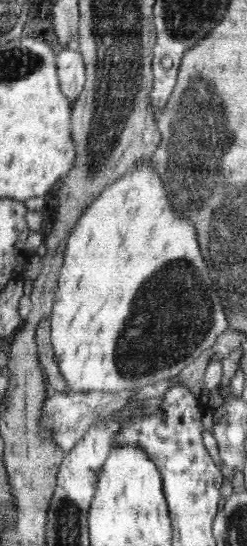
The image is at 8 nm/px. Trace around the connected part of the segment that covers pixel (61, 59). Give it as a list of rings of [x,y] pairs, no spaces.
[[[62,48],[56,56],[56,73],[60,90],[70,100],[70,107],[73,107],[86,81],[85,63],[80,50]]]

